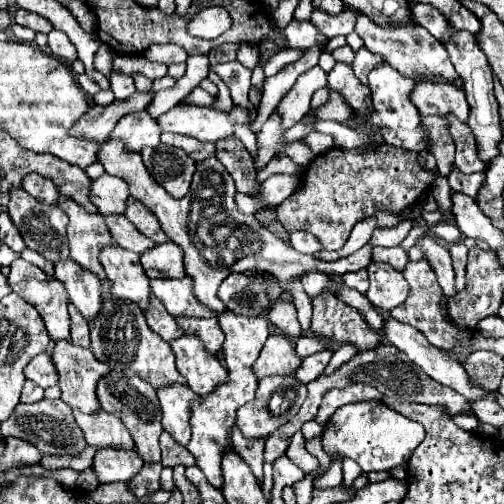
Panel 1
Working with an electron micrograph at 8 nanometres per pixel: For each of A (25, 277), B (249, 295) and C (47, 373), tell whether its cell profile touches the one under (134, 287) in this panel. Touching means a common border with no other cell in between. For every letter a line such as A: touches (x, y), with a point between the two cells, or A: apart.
A: apart
B: apart
C: apart

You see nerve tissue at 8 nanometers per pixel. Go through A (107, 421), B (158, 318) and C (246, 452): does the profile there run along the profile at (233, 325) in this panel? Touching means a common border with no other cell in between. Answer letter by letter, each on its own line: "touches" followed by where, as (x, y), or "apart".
A: apart
B: apart
C: touches (229, 437)

